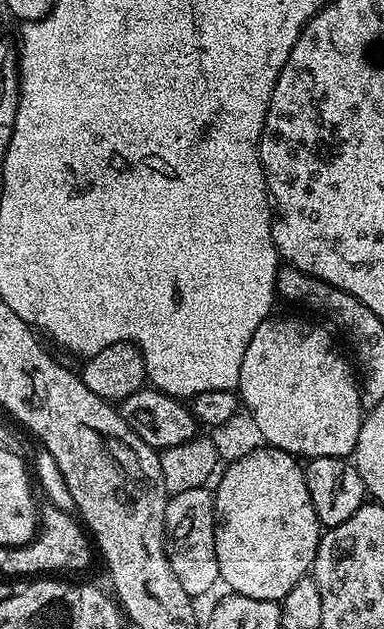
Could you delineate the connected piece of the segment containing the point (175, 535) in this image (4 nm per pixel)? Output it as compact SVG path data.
M190 487L172 495L164 512L165 549L174 572L182 583L182 589L190 594L193 599L200 598L206 594L215 584L219 582L217 549L214 547L216 538L216 513L215 496L213 492L202 487Z

